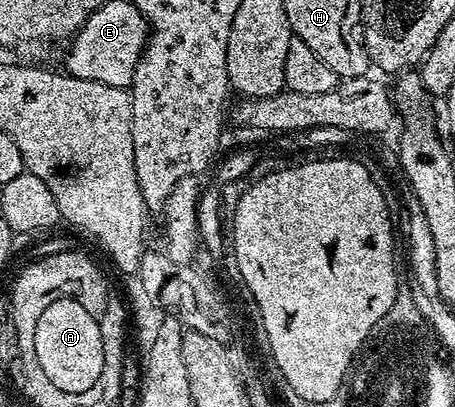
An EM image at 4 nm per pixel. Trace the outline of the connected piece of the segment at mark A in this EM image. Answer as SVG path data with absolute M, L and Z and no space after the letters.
M57 303L57 307L49 307L45 319L41 319L41 327L37 327L37 355L41 355L41 363L45 363L45 371L49 371L49 379L53 379L57 387L65 387L65 391L89 387L89 383L97 379L97 371L101 371L101 339L97 339L93 319L89 319L77 303Z

